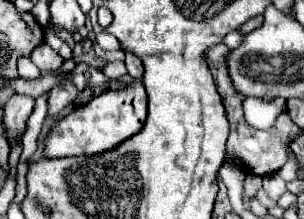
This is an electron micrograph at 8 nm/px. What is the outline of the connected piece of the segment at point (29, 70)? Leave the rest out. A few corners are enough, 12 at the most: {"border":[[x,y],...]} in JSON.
{"border":[[26,55],[18,57],[22,77],[40,77],[40,71]]}

